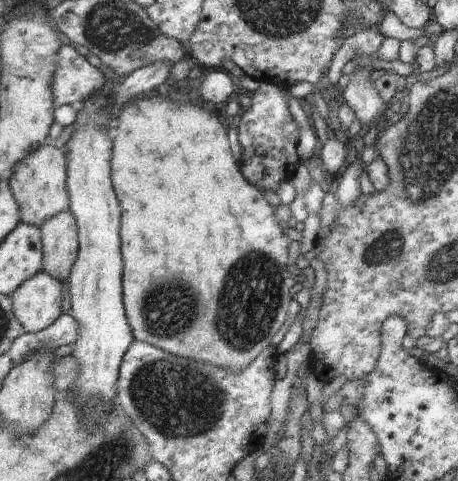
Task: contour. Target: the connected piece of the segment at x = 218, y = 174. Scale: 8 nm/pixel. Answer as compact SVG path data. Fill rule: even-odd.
M157 93L139 97L126 104L118 111L119 125L114 130L113 160L111 161L111 178L117 198L122 208L121 236L123 240L123 300L127 318L136 339L148 342L157 348L170 352L172 356L206 362L216 368L231 372L243 372L248 369L270 346L277 344L285 331L290 304L294 301L294 291L300 274L288 272L288 248L290 238L282 232L284 223L276 218L276 212L262 196L259 188L255 188L240 172L240 164L232 158L228 132L218 118L218 112L206 112L204 108L174 103Z

